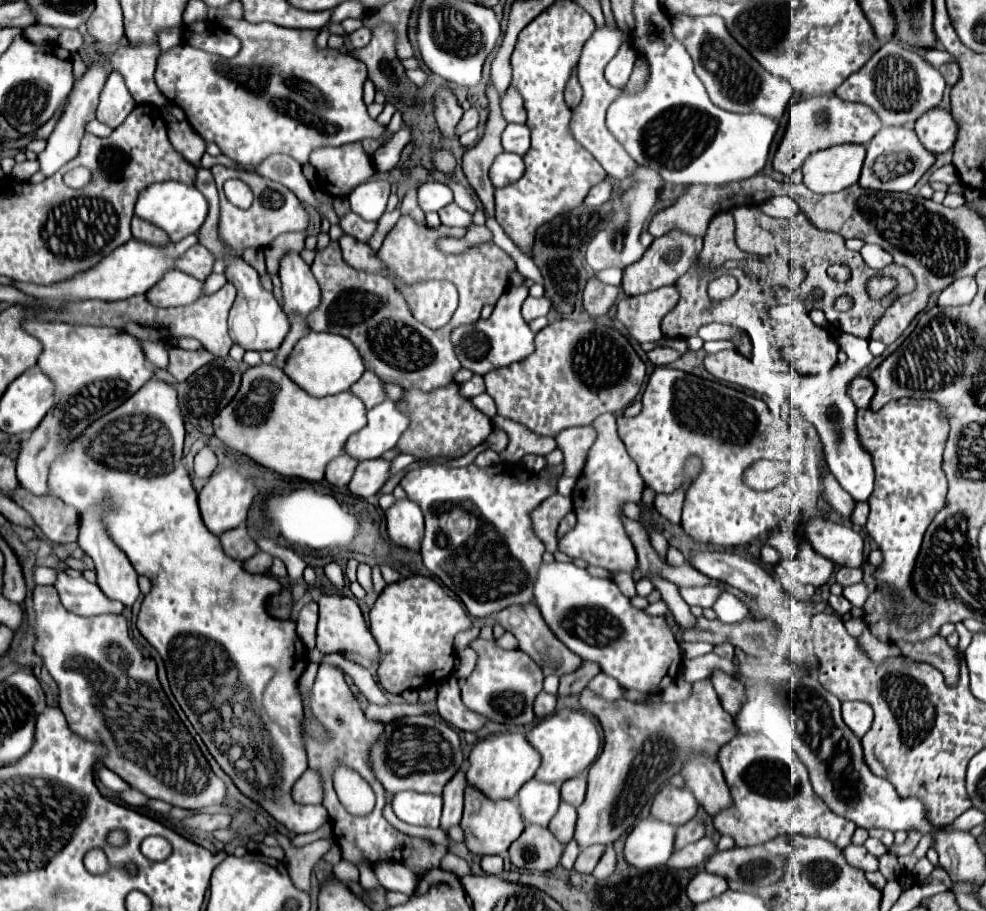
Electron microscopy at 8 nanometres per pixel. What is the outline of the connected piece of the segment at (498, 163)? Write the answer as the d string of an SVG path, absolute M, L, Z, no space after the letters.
M503 152L493 160L493 166L489 170L489 178L495 188L501 188L501 186L509 186L509 184L517 182L523 176L523 170L525 170L525 166L523 166L521 156Z

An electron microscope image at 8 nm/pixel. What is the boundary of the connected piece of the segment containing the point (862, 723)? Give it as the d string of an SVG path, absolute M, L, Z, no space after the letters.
M843 702L845 724L861 738L873 722L873 708L865 702Z

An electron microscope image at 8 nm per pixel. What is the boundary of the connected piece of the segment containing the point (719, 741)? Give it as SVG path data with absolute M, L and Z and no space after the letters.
M699 680L693 684L689 698L677 704L643 704L643 702L629 702L621 700L621 704L609 704L607 700L601 700L601 696L593 696L589 688L585 688L579 696L581 708L589 714L593 714L605 734L603 752L589 768L589 786L585 802L577 808L577 828L575 828L575 840L581 848L591 844L611 844L615 842L629 826L633 826L635 818L639 816L643 804L651 796L655 796L657 788L661 788L673 774L679 774L685 766L685 760L689 758L689 752L701 752L705 756L717 756L719 748L725 746L735 734L737 724L733 724L733 716L727 714L717 698L717 692L711 686L711 680Z

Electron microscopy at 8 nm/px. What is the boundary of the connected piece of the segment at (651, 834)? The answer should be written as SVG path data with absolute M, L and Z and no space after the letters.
M645 818L635 824L625 840L623 856L633 868L649 870L663 866L673 854L675 826Z

